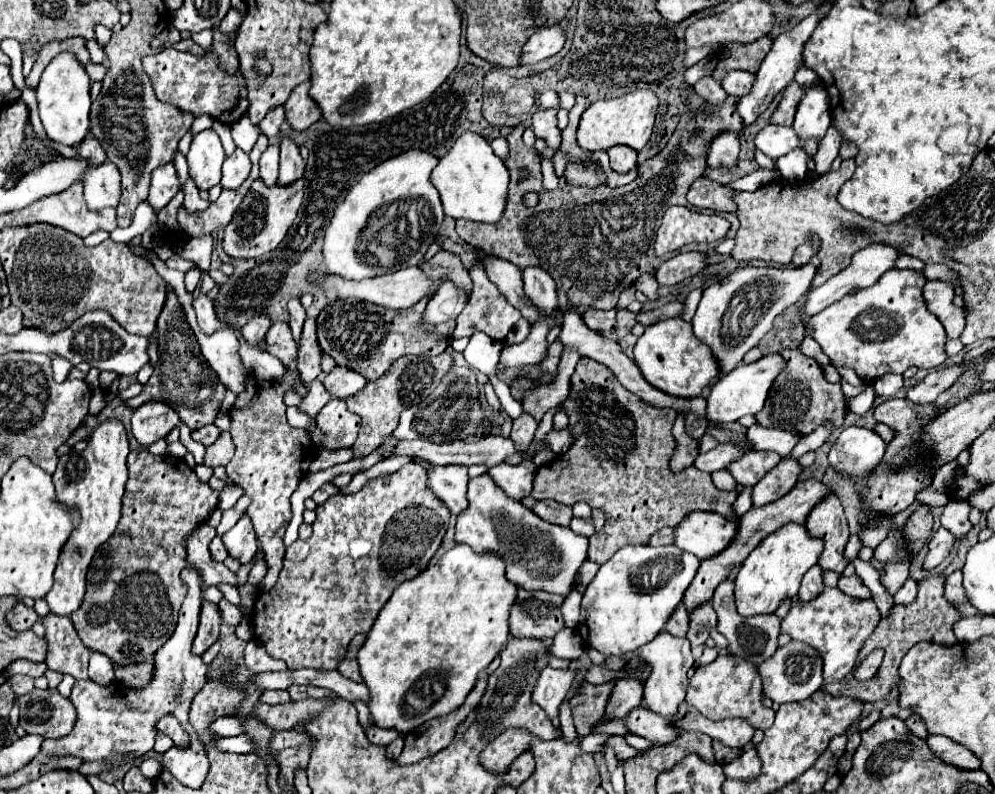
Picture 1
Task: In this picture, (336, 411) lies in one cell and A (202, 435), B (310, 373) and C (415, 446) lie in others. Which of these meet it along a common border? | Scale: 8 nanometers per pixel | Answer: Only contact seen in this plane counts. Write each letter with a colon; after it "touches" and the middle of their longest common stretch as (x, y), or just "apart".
A: apart
B: apart
C: apart

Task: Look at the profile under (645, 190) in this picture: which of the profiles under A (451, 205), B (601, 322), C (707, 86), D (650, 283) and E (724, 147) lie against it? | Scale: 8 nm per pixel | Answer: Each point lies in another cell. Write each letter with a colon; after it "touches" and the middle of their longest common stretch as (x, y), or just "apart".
A: touches (505, 203)
B: touches (598, 308)
C: touches (719, 101)
D: touches (642, 274)
E: touches (713, 137)

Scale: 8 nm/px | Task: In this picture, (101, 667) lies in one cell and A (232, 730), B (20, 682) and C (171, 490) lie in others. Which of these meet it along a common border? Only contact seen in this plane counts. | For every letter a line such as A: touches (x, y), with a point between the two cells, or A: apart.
A: apart
B: apart
C: touches (104, 656)

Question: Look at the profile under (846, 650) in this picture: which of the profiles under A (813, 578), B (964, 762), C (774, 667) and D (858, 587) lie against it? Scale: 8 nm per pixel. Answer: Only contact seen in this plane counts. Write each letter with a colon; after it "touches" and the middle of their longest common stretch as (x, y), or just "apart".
A: touches (811, 599)
B: apart
C: touches (818, 653)
D: touches (850, 595)

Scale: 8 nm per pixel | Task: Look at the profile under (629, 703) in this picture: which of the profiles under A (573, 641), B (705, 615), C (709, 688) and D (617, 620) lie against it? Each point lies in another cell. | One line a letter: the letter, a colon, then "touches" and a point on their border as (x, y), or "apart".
A: apart
B: apart
C: apart
D: apart

